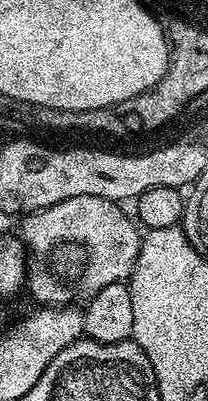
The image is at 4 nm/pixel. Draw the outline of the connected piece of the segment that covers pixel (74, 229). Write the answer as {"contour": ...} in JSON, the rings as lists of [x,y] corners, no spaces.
{"contour":[[[67,197],[67,201],[59,201],[42,211],[30,211],[20,220],[19,238],[27,252],[27,292],[34,304],[47,307],[77,305],[95,297],[95,293],[106,285],[128,280],[135,269],[143,235],[130,212],[128,215],[121,207],[124,206],[115,199]]]}

